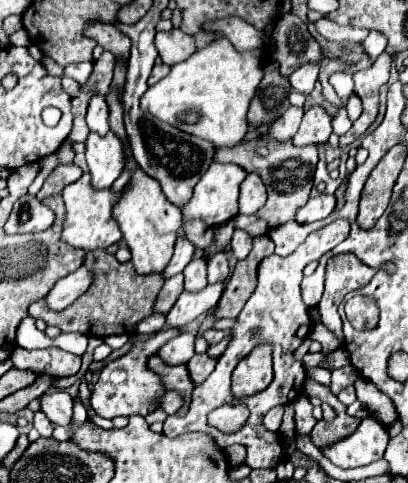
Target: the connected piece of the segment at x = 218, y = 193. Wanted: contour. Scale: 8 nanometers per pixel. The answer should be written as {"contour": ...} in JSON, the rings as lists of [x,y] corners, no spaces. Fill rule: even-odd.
{"contour":[[[212,163],[200,177],[194,197],[182,209],[182,217],[202,217],[210,227],[234,219],[238,215],[238,191],[244,179],[246,171],[240,165]]]}

